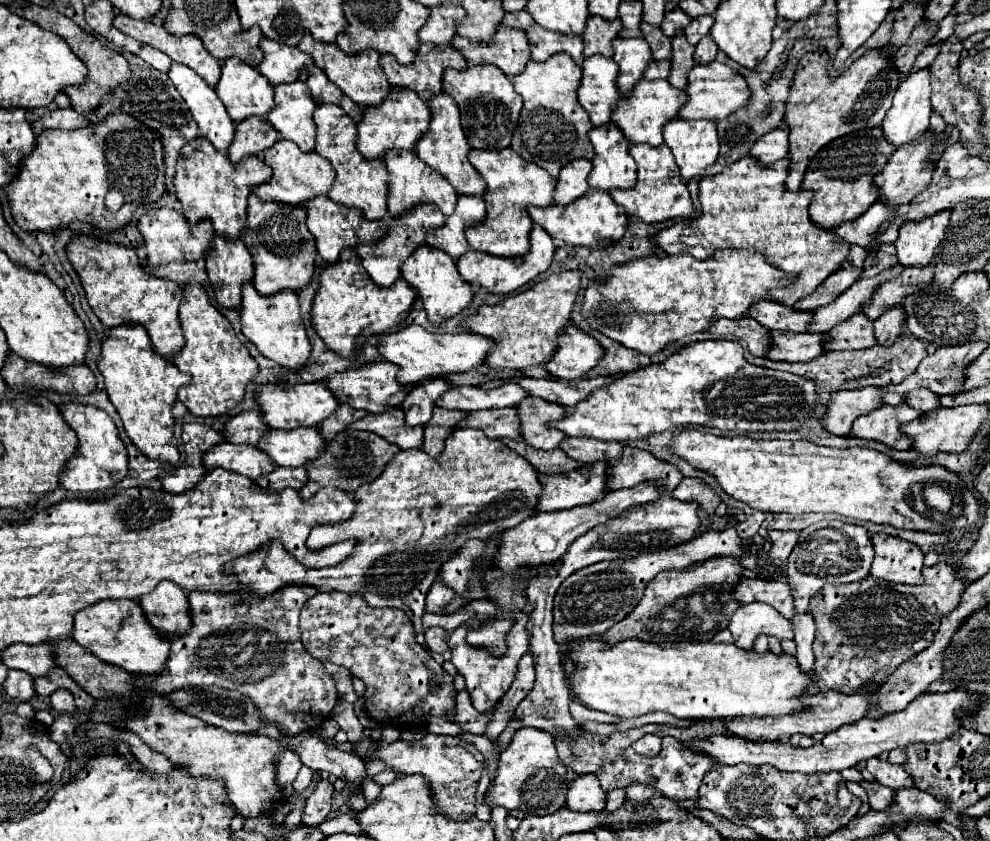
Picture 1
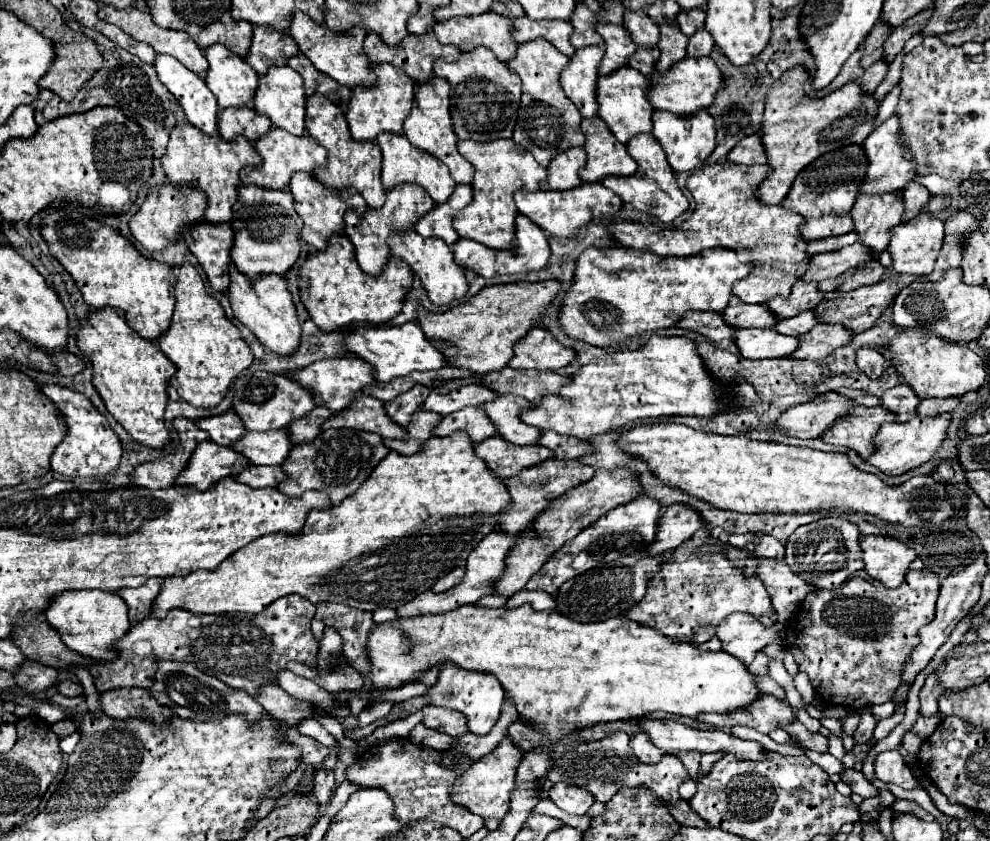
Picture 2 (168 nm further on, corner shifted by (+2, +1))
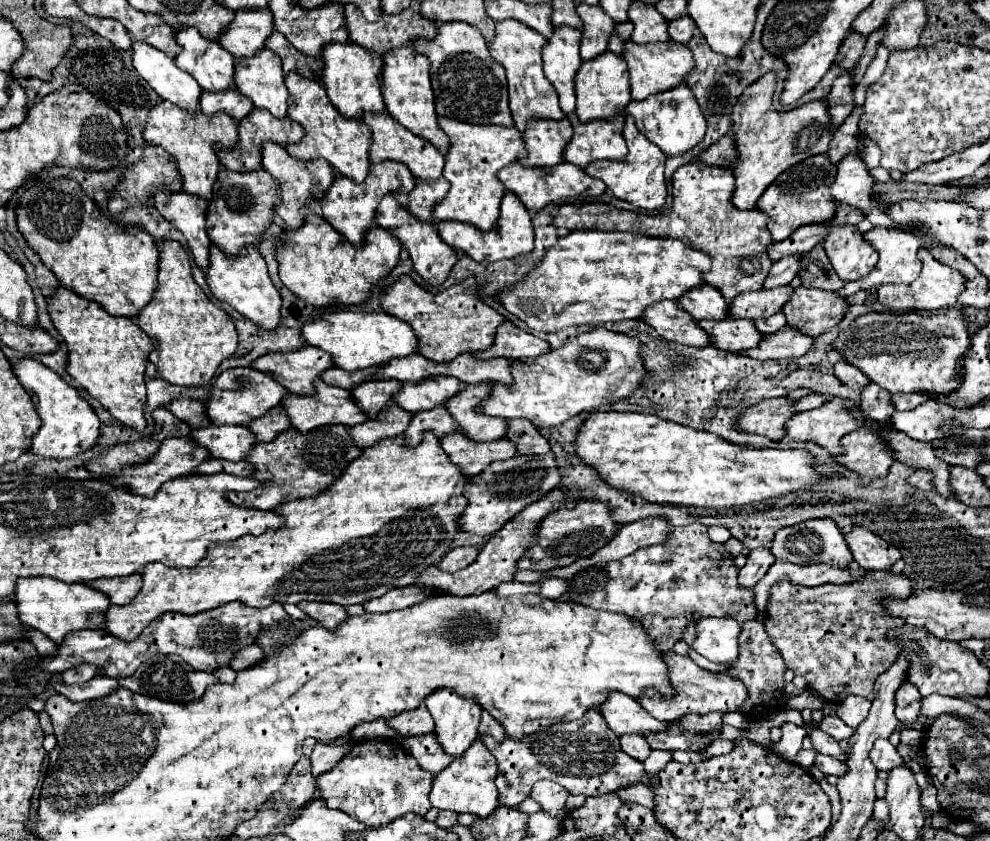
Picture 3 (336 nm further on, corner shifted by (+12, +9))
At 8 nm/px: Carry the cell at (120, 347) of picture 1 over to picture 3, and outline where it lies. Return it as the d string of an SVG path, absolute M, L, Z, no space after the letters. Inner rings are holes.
M65 287L57 289L49 299L49 315L69 347L69 375L119 423L135 431L145 431L145 367L149 363L149 353L155 349L151 337L129 317L113 317L101 309L99 303L79 297Z

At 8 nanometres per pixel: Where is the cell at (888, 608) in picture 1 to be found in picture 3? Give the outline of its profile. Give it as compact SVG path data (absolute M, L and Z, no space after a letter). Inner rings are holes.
M867 571L865 577L851 583L825 583L819 587L797 587L789 585L789 581L781 581L781 585L773 587L773 595L769 601L769 613L765 619L765 631L769 633L771 643L779 649L785 665L793 669L795 675L805 677L811 691L821 695L827 703L841 703L849 695L861 695L865 699L873 699L873 683L881 671L885 671L899 655L897 641L887 639L887 631L905 627L905 619L893 617L883 601L885 599L907 599L913 595L915 583L891 571Z

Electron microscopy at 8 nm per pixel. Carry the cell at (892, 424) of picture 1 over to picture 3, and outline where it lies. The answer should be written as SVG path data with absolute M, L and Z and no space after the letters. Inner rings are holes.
M835 397L833 401L829 401L829 403L825 403L817 409L797 413L787 425L785 441L813 441L813 443L819 443L819 445L827 447L831 455L841 455L843 453L841 437L855 431L855 429L859 429L863 421L865 421L865 411L861 409L859 403L855 403L851 399Z

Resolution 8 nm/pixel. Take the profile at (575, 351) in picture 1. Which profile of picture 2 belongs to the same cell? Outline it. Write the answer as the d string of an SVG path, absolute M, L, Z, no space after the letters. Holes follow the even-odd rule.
M533 327L523 339L519 339L513 345L513 351L515 351L515 355L509 361L509 365L515 367L515 369L525 367L525 369L539 369L539 371L559 371L561 367L567 367L575 359L575 351L559 345L553 339L553 335L547 329L541 329L541 327Z

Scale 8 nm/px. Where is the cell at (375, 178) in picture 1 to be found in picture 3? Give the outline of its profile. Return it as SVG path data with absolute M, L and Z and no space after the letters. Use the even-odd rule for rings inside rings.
M289 73L285 77L285 85L289 89L289 119L297 121L307 131L303 141L287 147L287 151L301 161L327 159L341 175L353 179L355 183L363 183L371 167L371 129L363 121L345 121L345 117L341 117L341 113L333 109L323 85L319 85L317 81L305 79L297 73Z

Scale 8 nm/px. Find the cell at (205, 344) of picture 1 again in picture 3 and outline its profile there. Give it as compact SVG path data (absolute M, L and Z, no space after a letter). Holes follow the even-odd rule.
M165 241L161 247L157 289L149 305L139 313L139 327L157 341L157 349L149 355L149 361L167 383L179 387L209 385L221 361L237 349L233 319L213 305L193 281L189 257L177 241Z

